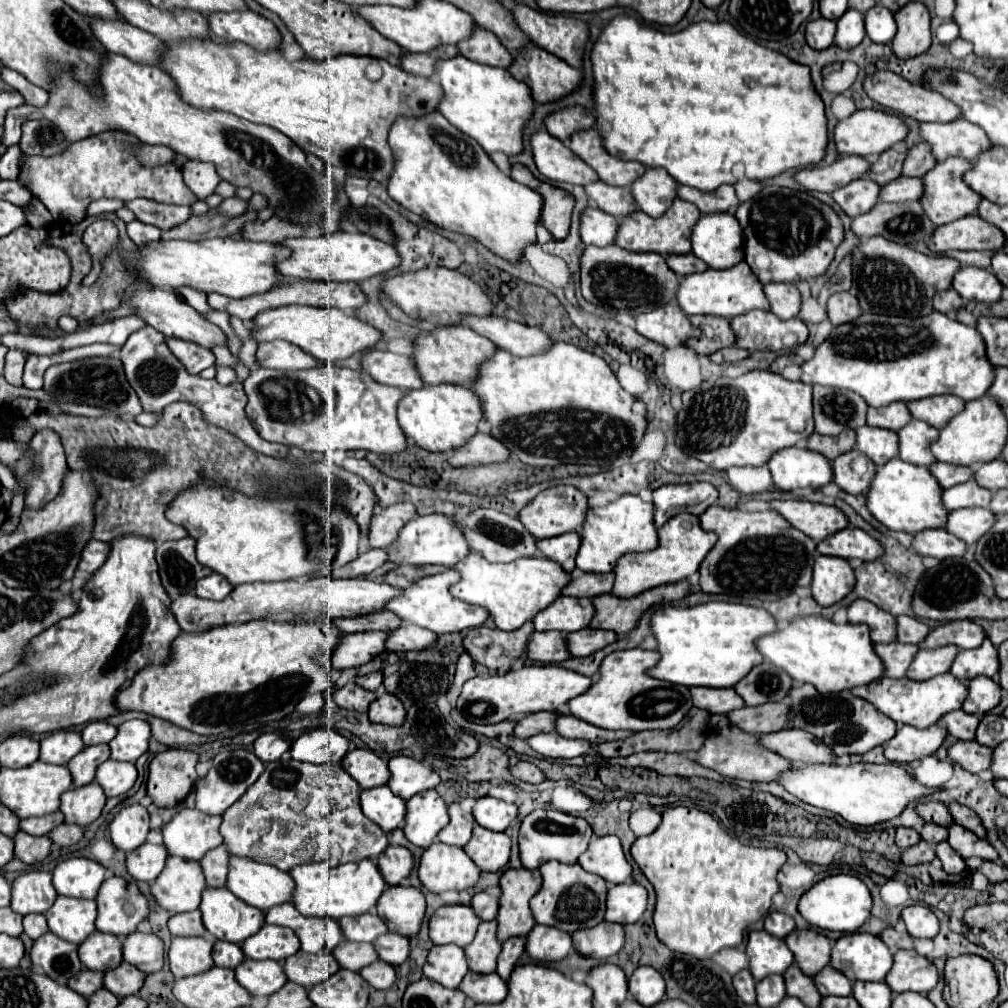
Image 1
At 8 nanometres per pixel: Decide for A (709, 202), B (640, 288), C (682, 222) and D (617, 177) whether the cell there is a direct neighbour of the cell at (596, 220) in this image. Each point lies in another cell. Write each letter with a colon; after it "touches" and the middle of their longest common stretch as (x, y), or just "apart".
A: apart
B: touches (599, 245)
C: touches (616, 231)
D: apart

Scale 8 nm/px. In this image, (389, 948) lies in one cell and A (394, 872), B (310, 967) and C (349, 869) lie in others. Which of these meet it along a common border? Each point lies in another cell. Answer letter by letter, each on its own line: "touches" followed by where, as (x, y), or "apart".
A: apart
B: apart
C: apart

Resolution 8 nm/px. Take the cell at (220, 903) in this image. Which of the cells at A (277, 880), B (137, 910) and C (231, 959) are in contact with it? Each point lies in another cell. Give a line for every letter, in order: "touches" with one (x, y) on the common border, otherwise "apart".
A: touches (244, 901)
B: apart
C: touches (227, 941)

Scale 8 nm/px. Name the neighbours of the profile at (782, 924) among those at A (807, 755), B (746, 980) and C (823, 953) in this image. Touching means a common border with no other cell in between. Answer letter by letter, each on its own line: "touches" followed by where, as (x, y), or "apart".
A: apart
B: apart
C: touches (790, 933)

